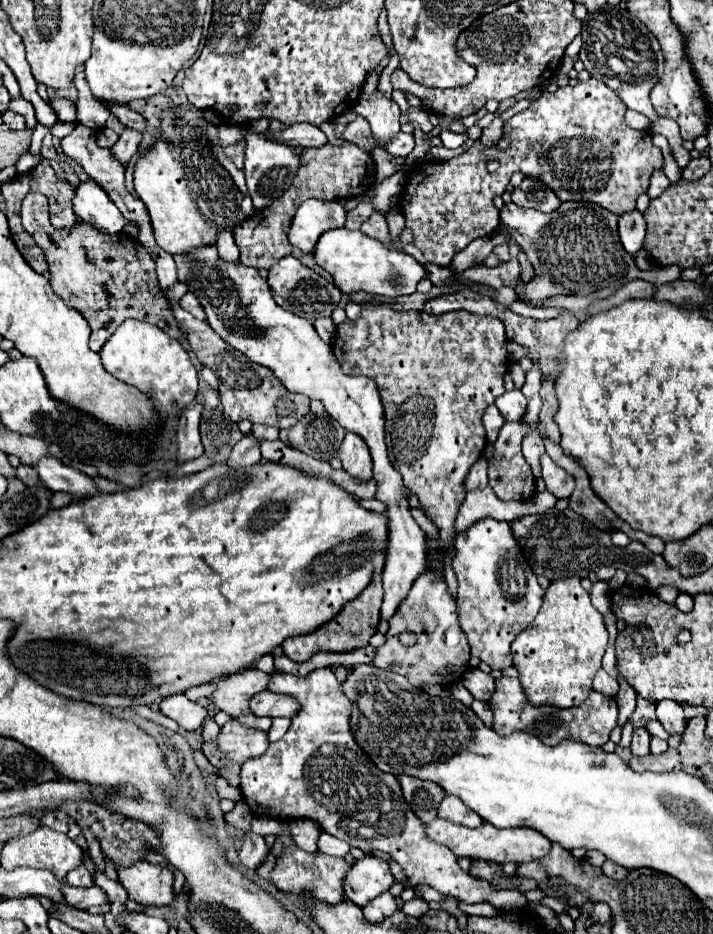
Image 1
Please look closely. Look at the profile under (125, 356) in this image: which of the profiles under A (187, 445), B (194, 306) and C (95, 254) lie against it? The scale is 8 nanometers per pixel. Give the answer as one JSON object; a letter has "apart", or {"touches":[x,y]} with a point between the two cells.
{"A":{"touches":[186,407]},"B":"apart","C":{"touches":[140,320]}}

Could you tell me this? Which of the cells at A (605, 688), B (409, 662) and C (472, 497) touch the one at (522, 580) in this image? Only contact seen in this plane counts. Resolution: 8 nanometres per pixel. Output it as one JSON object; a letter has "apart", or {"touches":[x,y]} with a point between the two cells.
{"A":"apart","B":{"touches":[461,627]},"C":{"touches":[483,518]}}

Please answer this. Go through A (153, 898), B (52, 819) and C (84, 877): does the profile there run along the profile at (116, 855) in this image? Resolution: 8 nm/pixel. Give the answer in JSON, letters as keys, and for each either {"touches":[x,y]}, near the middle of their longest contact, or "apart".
{"A":{"touches":[130,865]},"B":{"touches":[70,817]},"C":"apart"}

